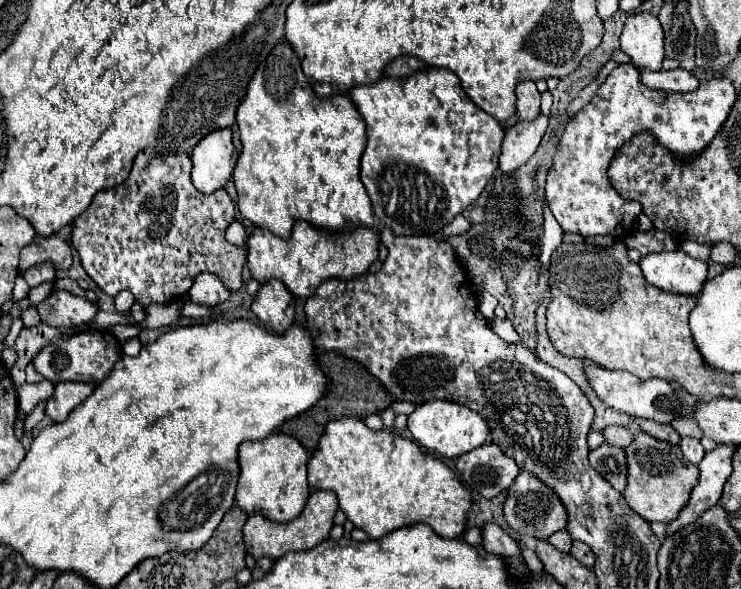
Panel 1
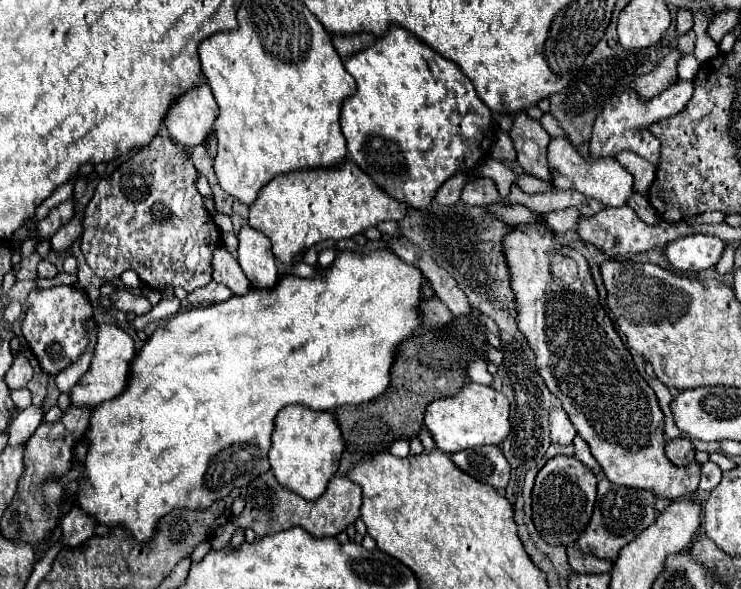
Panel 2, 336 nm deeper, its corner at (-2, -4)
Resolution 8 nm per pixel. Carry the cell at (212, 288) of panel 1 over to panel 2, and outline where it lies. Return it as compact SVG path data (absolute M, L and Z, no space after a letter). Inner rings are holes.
M217 248L213 254L213 280L225 284L237 296L247 294L251 288L235 256L229 254L225 248Z

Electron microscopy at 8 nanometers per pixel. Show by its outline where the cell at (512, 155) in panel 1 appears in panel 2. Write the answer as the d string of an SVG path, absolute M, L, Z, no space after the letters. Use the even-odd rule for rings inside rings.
M551 138L547 148L547 160L553 176L553 186L559 190L575 188L577 192L601 202L607 208L627 206L633 194L633 176L615 158L581 158L567 138Z

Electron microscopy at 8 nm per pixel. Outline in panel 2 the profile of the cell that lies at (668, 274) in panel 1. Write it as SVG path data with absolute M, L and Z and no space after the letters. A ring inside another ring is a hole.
M689 234L663 248L667 262L679 272L701 272L717 264L725 244L707 234Z

